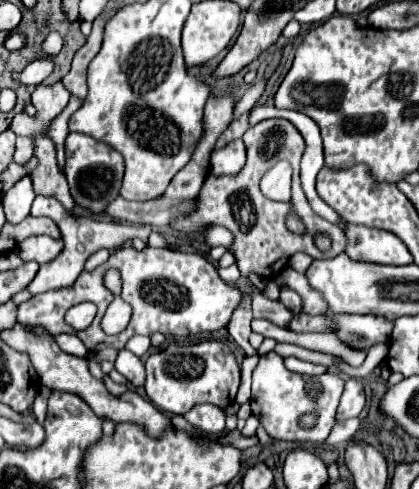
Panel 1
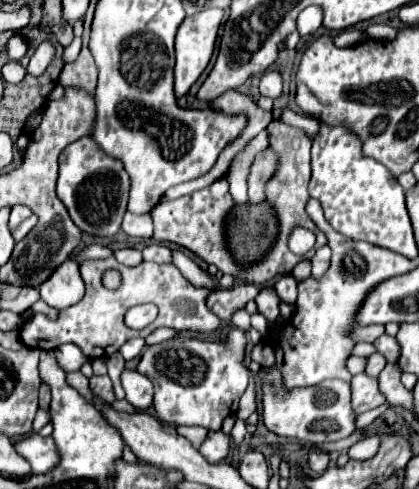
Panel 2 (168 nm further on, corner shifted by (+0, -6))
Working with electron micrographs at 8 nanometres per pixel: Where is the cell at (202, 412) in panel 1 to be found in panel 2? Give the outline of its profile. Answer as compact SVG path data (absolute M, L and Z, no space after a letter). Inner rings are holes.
M208 430L208 436L204 438L204 442L200 444L200 454L216 464L218 460L224 460L228 456L228 450L230 450L230 436L226 436L222 430Z

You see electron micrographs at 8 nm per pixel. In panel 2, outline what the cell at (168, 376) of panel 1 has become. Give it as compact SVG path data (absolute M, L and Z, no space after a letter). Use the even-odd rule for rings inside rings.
M232 328L226 342L210 342L198 338L172 338L162 344L148 346L138 372L154 384L154 412L162 422L204 426L220 430L226 416L236 414L238 400L246 390L246 366L242 364L246 332Z

